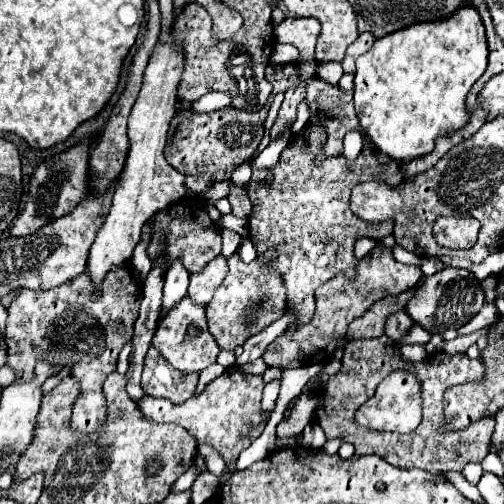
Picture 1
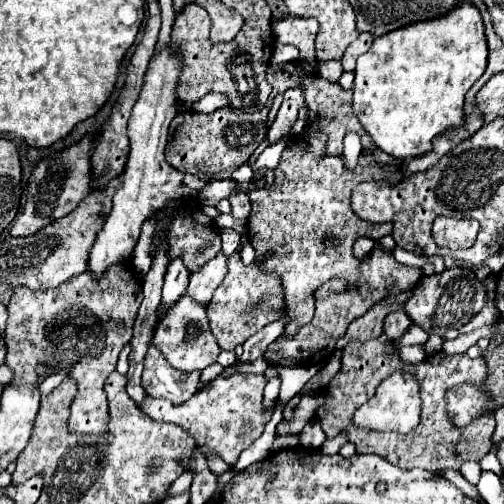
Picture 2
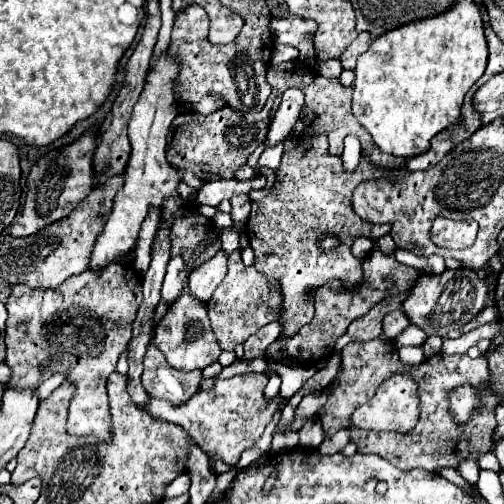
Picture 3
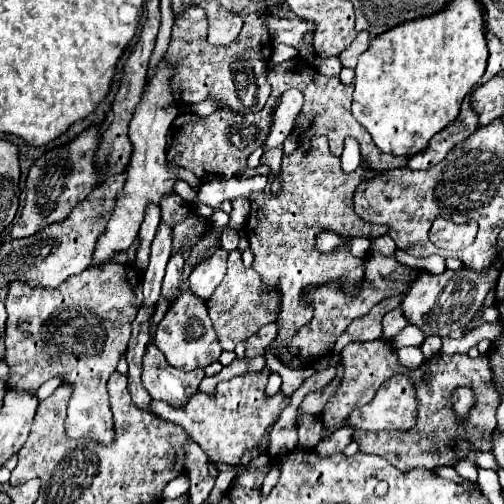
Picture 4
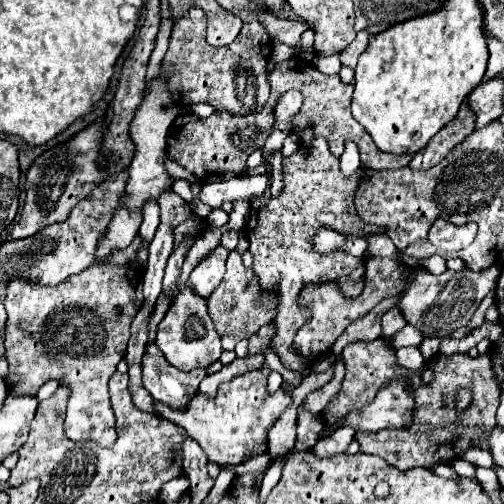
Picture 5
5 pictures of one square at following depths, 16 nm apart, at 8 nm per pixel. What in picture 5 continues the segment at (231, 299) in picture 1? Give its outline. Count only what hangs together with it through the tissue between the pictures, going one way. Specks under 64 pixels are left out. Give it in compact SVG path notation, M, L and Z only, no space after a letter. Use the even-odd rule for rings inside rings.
M232 250L226 262L226 276L220 286L208 298L208 314L212 316L214 328L220 336L224 350L234 350L234 346L256 334L262 326L270 324L276 316L276 294L264 292L260 288L260 280L252 268L244 268L242 256Z

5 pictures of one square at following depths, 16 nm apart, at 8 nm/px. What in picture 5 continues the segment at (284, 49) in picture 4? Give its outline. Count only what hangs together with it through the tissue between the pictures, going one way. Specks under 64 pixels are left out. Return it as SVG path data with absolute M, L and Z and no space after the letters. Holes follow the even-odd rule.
M276 44L274 46L274 52L272 52L274 62L284 62L284 60L294 58L294 56L296 56L296 50L292 46L286 46L286 44Z

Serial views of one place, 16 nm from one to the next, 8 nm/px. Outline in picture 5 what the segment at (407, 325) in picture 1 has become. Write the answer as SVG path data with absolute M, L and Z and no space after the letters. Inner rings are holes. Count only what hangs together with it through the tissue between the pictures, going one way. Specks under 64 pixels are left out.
M392 308L392 310L388 310L388 312L384 314L384 318L382 318L382 336L384 336L386 340L390 340L390 338L392 338L394 334L398 334L406 324L408 324L408 322L404 320L402 312L400 312L398 308Z

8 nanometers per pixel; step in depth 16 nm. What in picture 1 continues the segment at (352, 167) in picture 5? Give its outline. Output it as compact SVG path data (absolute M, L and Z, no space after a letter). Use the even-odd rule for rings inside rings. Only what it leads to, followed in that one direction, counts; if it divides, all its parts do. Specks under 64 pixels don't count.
M350 131L348 132L343 140L343 154L346 156L348 164L352 165L356 161L360 150L363 147L362 137L359 132Z

